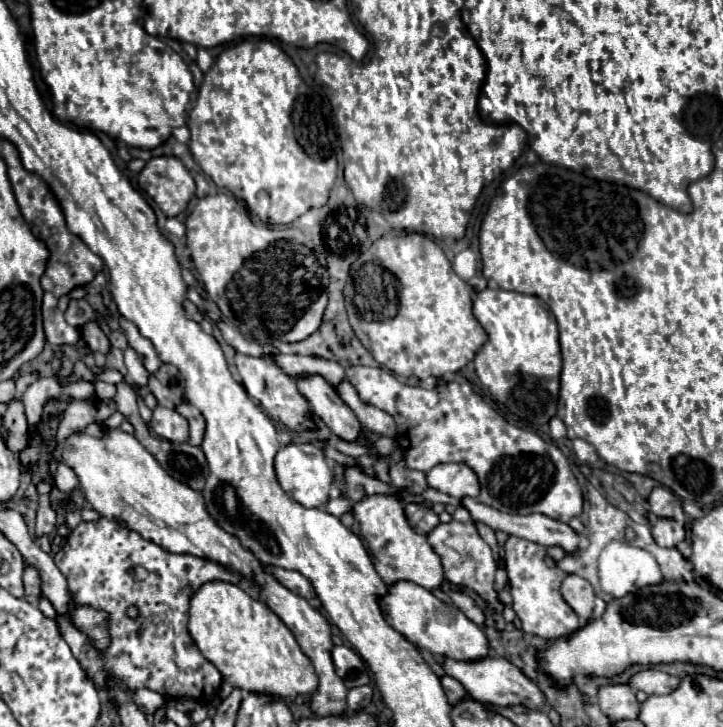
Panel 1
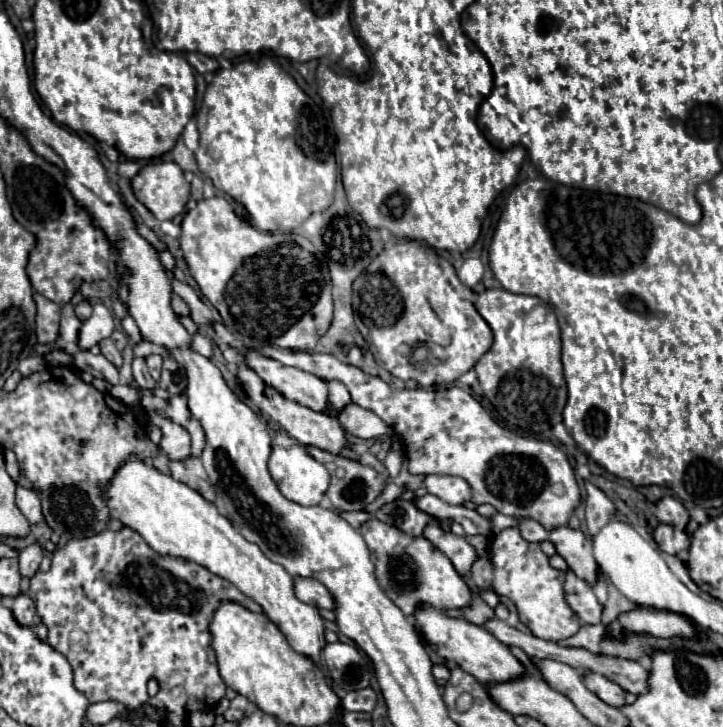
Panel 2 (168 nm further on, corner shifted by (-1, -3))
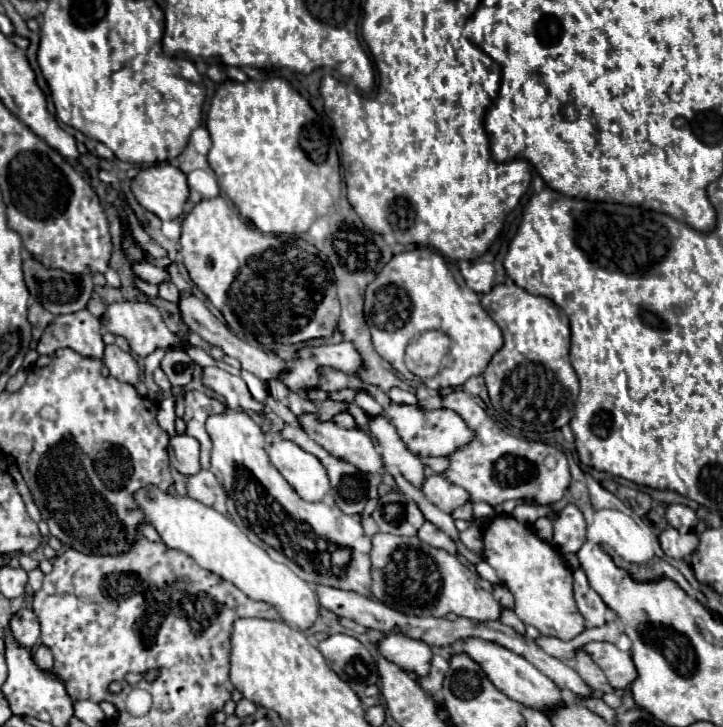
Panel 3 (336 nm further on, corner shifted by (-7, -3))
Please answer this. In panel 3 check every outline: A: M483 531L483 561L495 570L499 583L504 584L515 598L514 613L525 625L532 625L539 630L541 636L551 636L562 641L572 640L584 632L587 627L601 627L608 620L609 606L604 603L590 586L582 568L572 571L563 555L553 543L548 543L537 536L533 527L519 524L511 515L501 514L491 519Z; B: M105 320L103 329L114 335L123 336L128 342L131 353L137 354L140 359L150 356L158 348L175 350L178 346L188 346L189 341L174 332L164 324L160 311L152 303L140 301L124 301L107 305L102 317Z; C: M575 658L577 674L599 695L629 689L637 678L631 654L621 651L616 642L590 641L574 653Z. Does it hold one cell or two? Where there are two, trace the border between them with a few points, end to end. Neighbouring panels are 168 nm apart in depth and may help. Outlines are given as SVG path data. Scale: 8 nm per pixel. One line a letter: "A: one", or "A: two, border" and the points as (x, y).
A: two, border (573, 571), (571, 583), (573, 600), (587, 626)
B: one
C: two, border (579, 651), (582, 650), (589, 656), (601, 670), (607, 682), (616, 691)

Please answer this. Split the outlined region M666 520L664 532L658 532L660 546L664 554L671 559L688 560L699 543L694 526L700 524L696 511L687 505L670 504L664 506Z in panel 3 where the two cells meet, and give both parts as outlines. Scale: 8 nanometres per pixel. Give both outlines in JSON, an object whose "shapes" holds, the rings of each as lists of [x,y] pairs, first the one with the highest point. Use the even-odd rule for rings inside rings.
{"shapes":[[[[670,504],[664,506],[664,510],[666,510],[666,520],[668,520],[665,521],[666,525],[676,528],[680,534],[696,532],[697,529],[694,529],[694,526],[700,524],[700,521],[693,508],[682,504]]],[[[670,525],[664,526],[664,532],[658,532],[660,546],[664,550],[664,554],[671,559],[688,560],[695,552],[699,537],[696,532],[680,534],[676,528]]]]}

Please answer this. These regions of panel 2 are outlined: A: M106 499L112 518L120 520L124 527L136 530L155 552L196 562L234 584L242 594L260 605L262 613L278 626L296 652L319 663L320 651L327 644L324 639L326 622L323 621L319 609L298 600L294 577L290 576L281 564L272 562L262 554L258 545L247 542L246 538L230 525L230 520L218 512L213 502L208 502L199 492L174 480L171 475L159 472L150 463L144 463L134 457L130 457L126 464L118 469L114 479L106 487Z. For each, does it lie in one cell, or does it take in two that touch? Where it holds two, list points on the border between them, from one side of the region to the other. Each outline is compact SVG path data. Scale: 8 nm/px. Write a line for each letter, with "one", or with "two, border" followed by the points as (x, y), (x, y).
A: one

